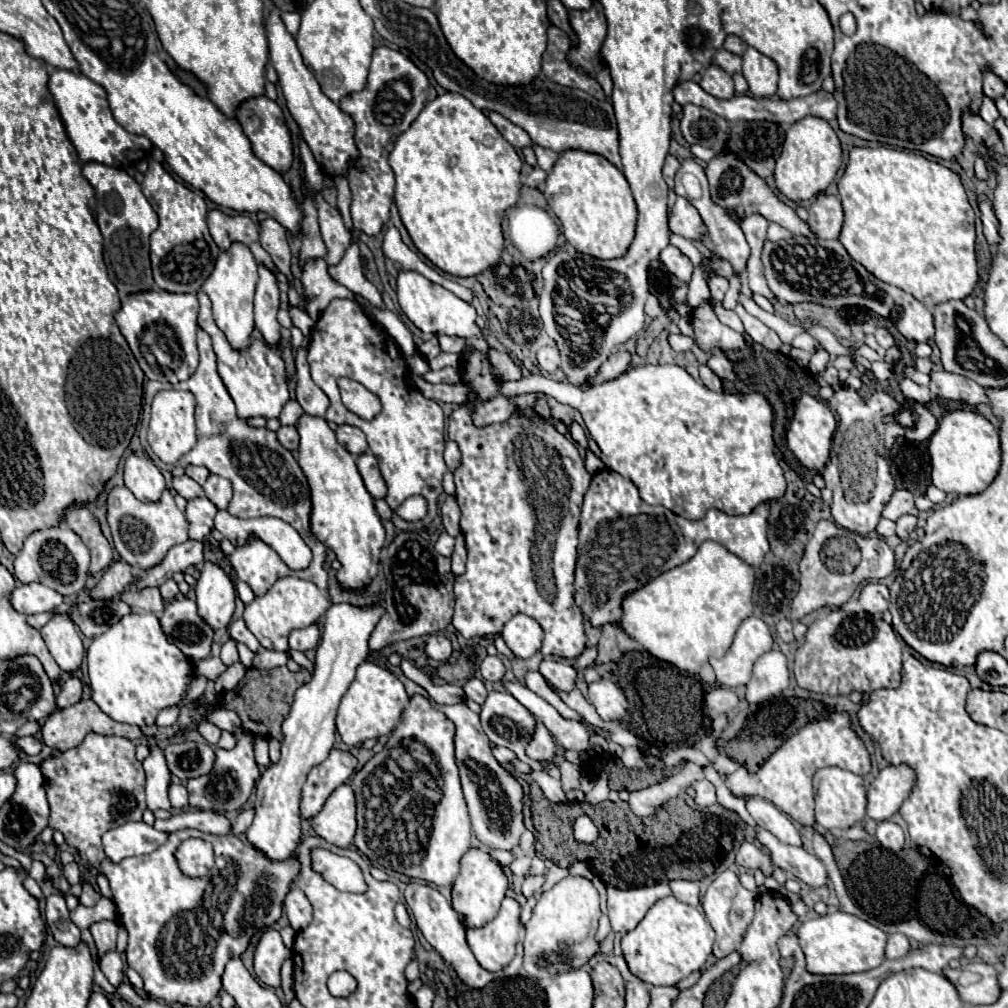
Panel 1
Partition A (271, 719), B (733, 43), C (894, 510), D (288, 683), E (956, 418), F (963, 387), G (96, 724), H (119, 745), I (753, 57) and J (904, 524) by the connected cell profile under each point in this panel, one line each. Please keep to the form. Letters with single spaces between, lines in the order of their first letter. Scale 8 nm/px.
A D
B
C
E
F
G
H
I
J

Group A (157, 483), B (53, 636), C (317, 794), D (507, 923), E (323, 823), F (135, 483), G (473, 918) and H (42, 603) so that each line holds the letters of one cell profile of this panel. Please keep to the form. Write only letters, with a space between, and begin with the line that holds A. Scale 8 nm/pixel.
A F
B
C
D
E
G
H

